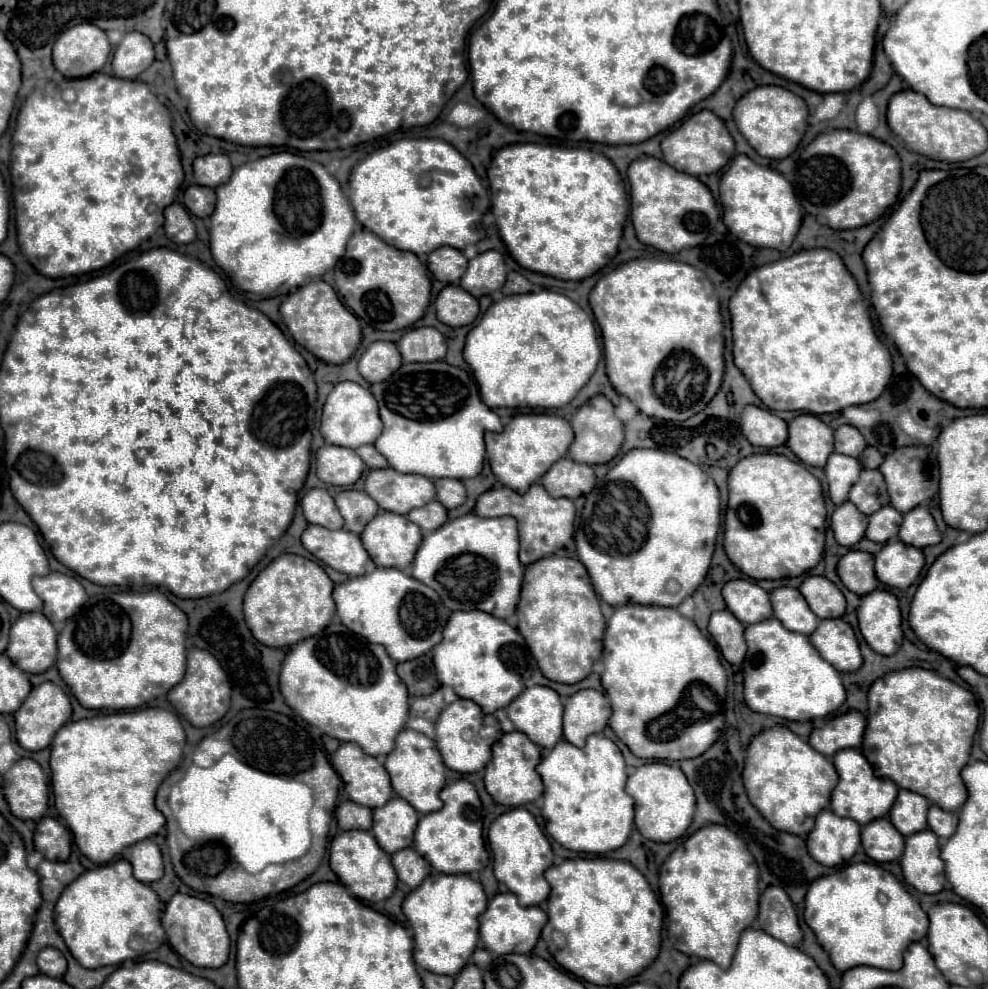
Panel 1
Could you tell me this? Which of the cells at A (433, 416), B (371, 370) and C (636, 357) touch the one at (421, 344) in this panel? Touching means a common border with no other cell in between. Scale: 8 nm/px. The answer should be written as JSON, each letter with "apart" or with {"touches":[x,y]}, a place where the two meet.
{"A":{"touches":[423,361]},"B":{"touches":[399,352]},"C":"apart"}

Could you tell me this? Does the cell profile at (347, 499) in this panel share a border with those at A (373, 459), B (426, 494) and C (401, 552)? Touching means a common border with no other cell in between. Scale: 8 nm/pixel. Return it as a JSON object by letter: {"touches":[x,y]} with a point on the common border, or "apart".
{"A":"apart","B":{"touches":[372,498]},"C":{"touches":[369,520]}}

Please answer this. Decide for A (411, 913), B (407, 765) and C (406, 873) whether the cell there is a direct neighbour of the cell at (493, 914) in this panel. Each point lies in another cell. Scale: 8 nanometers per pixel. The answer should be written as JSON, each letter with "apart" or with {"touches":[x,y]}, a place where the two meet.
{"A":{"touches":[479,921]},"B":"apart","C":"apart"}

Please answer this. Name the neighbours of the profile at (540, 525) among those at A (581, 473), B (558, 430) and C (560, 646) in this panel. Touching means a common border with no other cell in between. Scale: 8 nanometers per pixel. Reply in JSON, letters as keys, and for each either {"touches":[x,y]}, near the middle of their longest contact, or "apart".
{"A":{"touches":[552,495]},"B":{"touches":[515,490]},"C":{"touches":[541,558]}}

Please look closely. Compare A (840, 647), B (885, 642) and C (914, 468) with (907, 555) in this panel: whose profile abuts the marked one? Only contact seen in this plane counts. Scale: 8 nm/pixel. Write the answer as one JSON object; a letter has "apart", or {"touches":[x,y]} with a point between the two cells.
{"A":"apart","B":{"touches":[888,588]},"C":"apart"}

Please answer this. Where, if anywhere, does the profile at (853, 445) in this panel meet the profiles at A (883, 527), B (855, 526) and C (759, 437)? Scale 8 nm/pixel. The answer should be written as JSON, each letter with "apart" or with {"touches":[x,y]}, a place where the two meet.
{"A":"apart","B":"apart","C":"apart"}

